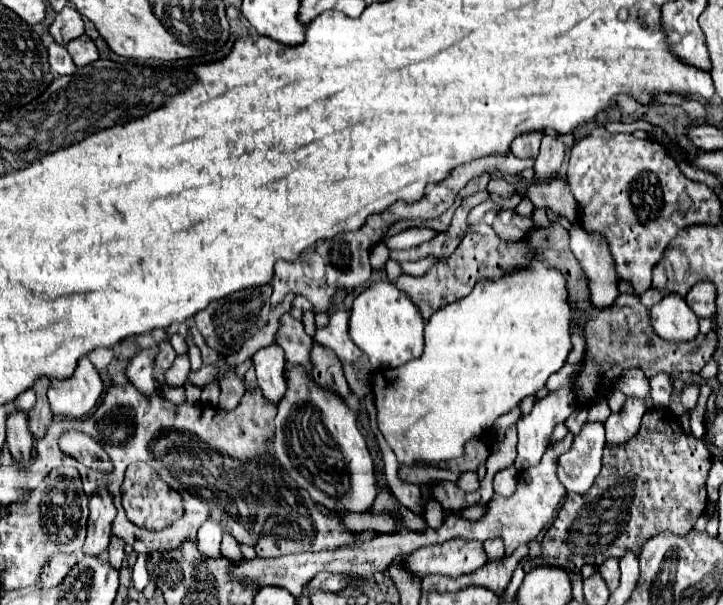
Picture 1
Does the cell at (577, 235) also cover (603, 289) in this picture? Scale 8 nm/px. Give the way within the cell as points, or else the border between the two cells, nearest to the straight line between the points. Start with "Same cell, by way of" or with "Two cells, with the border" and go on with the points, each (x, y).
Same cell, by way of (591, 260)

